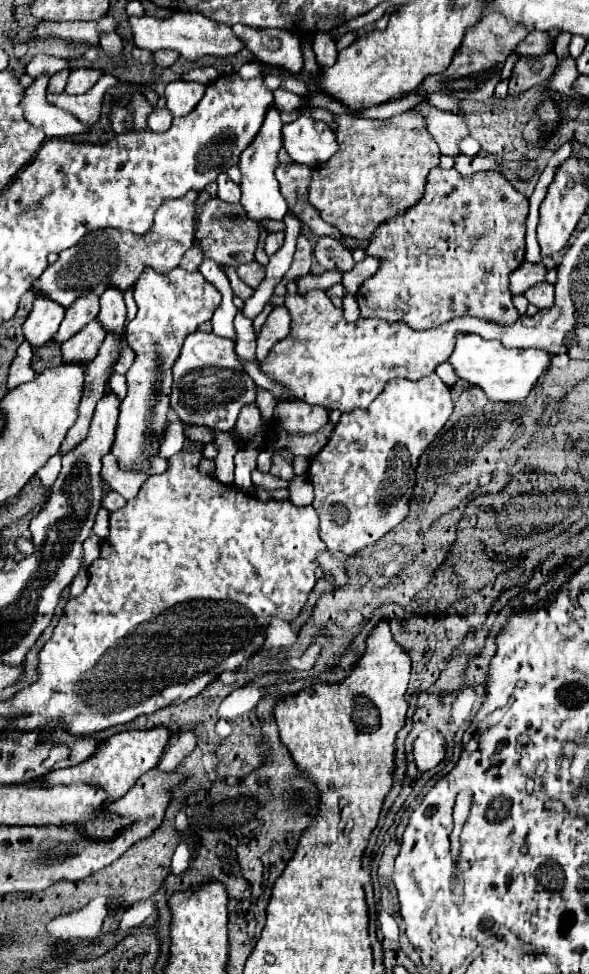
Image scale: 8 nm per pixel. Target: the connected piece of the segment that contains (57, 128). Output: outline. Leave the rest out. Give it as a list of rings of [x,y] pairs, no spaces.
[[[44,77],[36,79],[32,87],[26,89],[26,97],[22,101],[24,117],[34,127],[40,127],[48,139],[52,137],[68,137],[88,133],[92,125],[78,121],[72,113],[62,111],[50,105],[44,97]]]

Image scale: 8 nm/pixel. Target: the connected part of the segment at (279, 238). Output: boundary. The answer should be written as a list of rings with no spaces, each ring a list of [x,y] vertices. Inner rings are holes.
[[[270,233],[266,239],[266,253],[274,255],[284,245],[284,233]]]

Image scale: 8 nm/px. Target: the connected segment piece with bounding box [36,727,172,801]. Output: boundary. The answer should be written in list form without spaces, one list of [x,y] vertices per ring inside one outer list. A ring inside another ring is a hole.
[[[154,727],[154,729],[146,729],[146,731],[140,731],[140,729],[134,729],[134,731],[122,731],[122,733],[116,733],[112,735],[110,739],[104,741],[104,745],[98,749],[96,755],[92,755],[92,759],[80,763],[80,765],[74,765],[74,767],[68,767],[68,769],[58,769],[58,771],[50,771],[46,777],[38,779],[36,785],[58,785],[58,783],[86,783],[86,785],[100,785],[106,793],[108,793],[108,801],[116,801],[120,799],[134,783],[136,779],[154,769],[158,765],[158,761],[162,759],[168,743],[170,743],[170,737],[172,733],[168,731],[168,727]]]

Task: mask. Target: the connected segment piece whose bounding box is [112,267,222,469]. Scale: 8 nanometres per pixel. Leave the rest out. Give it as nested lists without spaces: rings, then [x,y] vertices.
[[[150,267],[140,275],[134,287],[134,301],[138,305],[136,317],[126,323],[126,341],[134,349],[136,359],[126,373],[128,395],[120,405],[120,419],[116,429],[116,443],[112,453],[124,469],[148,469],[150,459],[156,455],[162,429],[170,411],[172,365],[186,335],[194,333],[200,323],[210,321],[214,309],[220,305],[221,293],[212,283],[204,281],[200,271],[184,271],[180,267],[166,275],[158,275]]]

